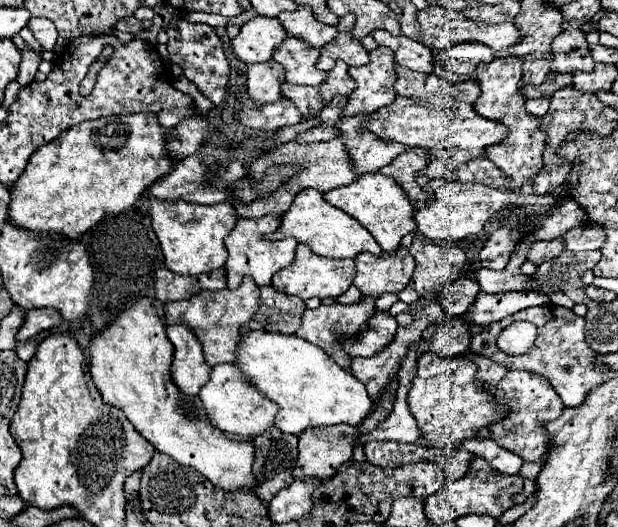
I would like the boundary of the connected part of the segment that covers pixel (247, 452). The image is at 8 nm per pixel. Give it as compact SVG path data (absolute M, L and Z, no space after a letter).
M138 299L128 305L108 329L92 339L90 353L90 375L102 393L104 403L118 407L136 431L156 447L156 451L170 455L180 465L194 467L222 491L256 489L258 483L252 473L254 443L228 439L210 423L200 399L186 395L172 381L170 367L174 347L168 341L166 327L162 325L150 299Z

